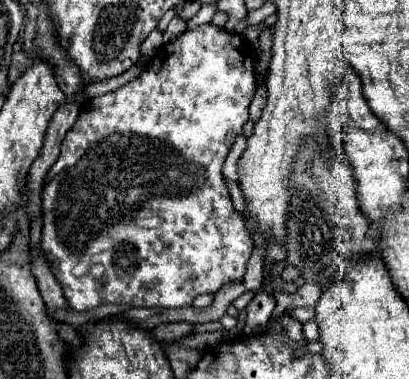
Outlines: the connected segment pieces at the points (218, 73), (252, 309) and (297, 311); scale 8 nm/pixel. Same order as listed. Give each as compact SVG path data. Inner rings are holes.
M213 22L201 24L193 30L185 30L175 42L169 42L163 46L163 50L153 56L149 66L143 70L143 74L125 86L103 94L99 98L91 98L85 102L75 126L67 132L61 144L61 154L57 162L51 166L51 170L45 176L43 186L43 236L41 236L41 250L47 258L51 272L55 280L61 284L63 294L73 310L87 312L101 304L121 304L121 306L135 306L135 308L187 308L193 304L193 300L199 294L215 294L223 284L229 282L243 282L245 276L245 264L253 252L253 240L251 234L247 234L247 228L243 226L241 214L235 210L221 166L227 158L227 152L231 150L231 144L235 142L237 134L243 130L243 124L249 120L249 104L255 94L255 74L253 74L253 48L241 34L231 34L223 30L221 26L215 26ZM185 168L181 174L179 170ZM101 264L103 276L95 278L91 276L91 266Z
M257 292L247 306L245 334L261 334L273 314L273 308L275 308L275 298L269 296L267 292Z
M296 307L289 308L289 310L287 310L287 314L289 314L293 320L297 320L297 322L305 324L307 320L311 320L311 318L315 316L315 310L309 307Z

